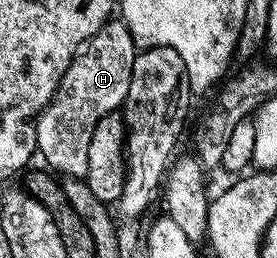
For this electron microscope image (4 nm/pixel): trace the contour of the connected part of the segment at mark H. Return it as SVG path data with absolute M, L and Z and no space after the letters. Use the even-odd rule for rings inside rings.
M121 19L107 21L100 27L100 31L96 31L96 35L75 53L68 71L64 71L60 79L54 98L50 100L46 110L38 116L38 153L47 161L45 164L55 174L62 177L85 178L88 171L88 143L92 143L92 131L96 131L96 123L100 123L104 115L123 108L128 95L128 83L132 79L132 63L135 56L134 40L125 21Z

